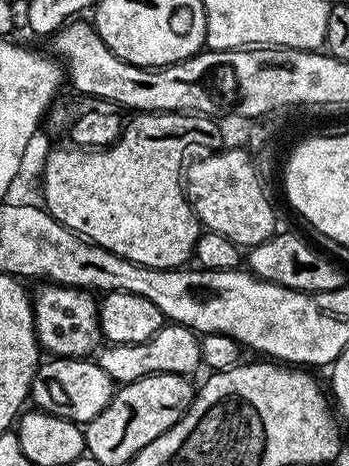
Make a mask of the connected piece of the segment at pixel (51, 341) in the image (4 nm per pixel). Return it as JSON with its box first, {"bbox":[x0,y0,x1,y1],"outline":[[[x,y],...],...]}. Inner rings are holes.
{"bbox":[32,283,102,358],"outline":[[[50,283],[38,296],[36,293],[32,301],[37,342],[44,351],[46,348],[57,358],[89,358],[102,347],[101,324],[97,320],[99,304],[92,291]]]}

